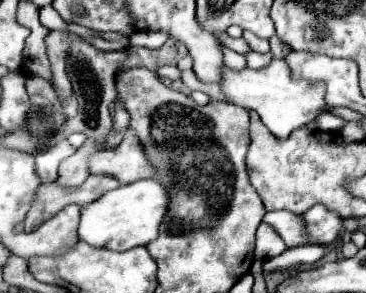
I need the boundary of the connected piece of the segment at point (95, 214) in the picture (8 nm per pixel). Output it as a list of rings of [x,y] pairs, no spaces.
[[[147,178],[127,186],[119,186],[111,192],[105,192],[99,200],[81,208],[79,240],[87,242],[89,246],[117,250],[117,252],[135,246],[145,246],[157,238],[165,210],[167,210],[167,192],[155,180]]]

